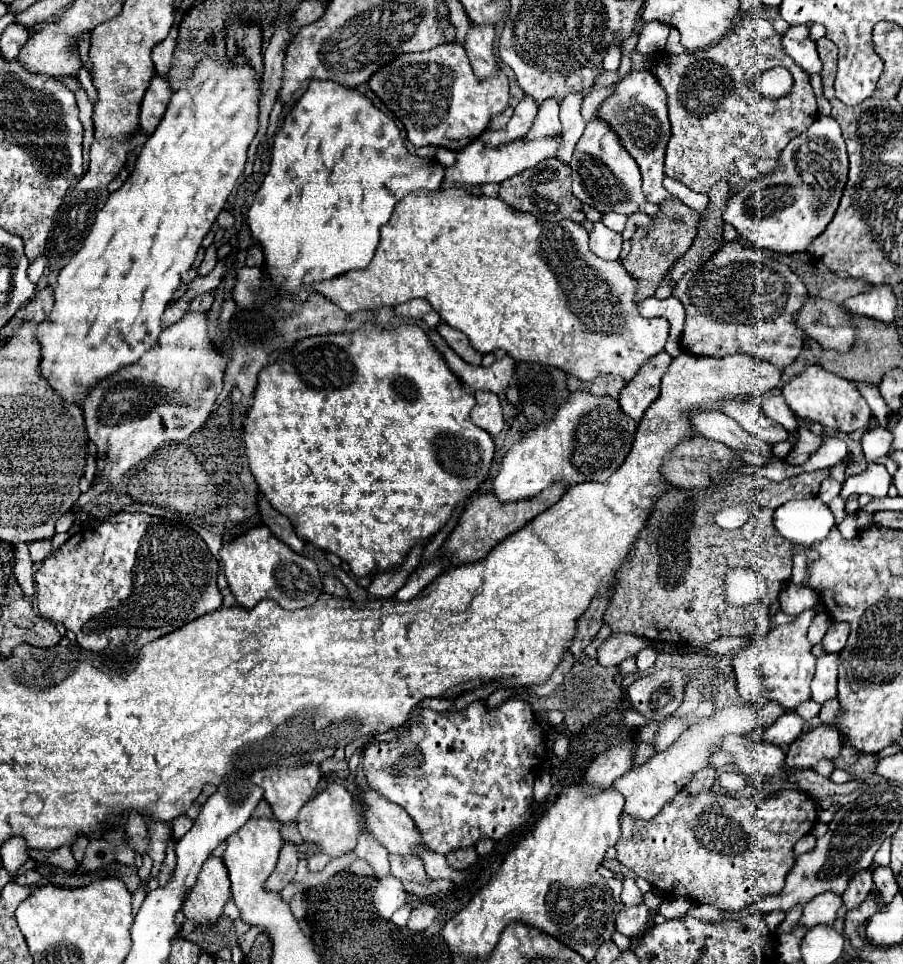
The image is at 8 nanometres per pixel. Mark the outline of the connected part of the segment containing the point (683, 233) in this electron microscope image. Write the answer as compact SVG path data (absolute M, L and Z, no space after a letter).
M671 197L661 203L661 213L653 217L653 225L639 227L635 231L635 235L631 237L631 251L623 259L623 265L639 281L639 295L635 297L637 301L645 299L647 295L653 295L659 287L659 281L669 271L669 267L691 247L691 243L697 235L699 219L701 219L701 215L697 211L689 209L679 199Z

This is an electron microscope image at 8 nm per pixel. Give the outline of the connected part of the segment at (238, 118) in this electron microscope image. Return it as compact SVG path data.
M203 59L199 63L199 67L195 69L193 77L183 81L181 89L173 93L171 103L163 115L163 121L159 123L159 127L155 129L155 133L151 137L147 137L147 143L143 145L141 155L137 157L135 163L135 171L131 173L131 177L123 183L123 187L115 193L111 193L103 205L103 209L97 211L95 223L83 243L83 247L79 249L79 253L61 269L57 283L53 287L53 309L49 313L49 317L37 327L37 343L41 347L41 357L39 357L39 373L43 375L43 379L51 385L51 389L65 401L69 403L79 403L87 393L91 393L91 389L95 389L103 379L115 375L119 369L129 367L139 363L141 355L149 349L153 349L159 343L159 333L161 333L161 323L163 323L163 313L169 307L173 293L179 289L181 285L181 275L185 271L189 271L197 249L201 247L203 237L209 233L211 225L215 223L217 215L221 213L223 205L227 203L227 197L237 181L237 177L243 173L245 167L245 159L247 159L247 147L251 143L251 139L255 137L257 131L257 113L259 113L259 91L261 91L261 81L255 79L255 73L251 71L251 67L247 67L247 59L237 59L239 67L231 67L231 61L227 59L225 63L219 63L217 59Z

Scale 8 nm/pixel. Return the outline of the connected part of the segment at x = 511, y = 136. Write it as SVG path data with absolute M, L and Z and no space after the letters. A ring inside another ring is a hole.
M525 95L525 99L515 107L509 123L503 129L499 129L499 131L487 129L487 131L483 131L483 135L479 139L491 147L499 147L499 145L507 145L515 139L523 139L527 135L527 131L531 129L535 115L537 115L537 107Z

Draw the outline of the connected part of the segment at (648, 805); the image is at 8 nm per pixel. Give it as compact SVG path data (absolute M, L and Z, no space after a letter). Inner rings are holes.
M687 686L685 688L685 696L681 706L675 711L675 715L685 717L689 723L695 724L689 731L685 731L669 749L655 753L649 761L645 761L641 767L635 767L631 771L627 771L627 775L619 777L613 783L613 789L619 791L625 797L625 807L623 813L633 817L633 819L643 819L649 821L653 819L665 803L669 803L679 789L683 789L695 771L707 767L711 755L713 755L713 745L719 745L721 739L729 733L733 735L747 735L749 731L753 731L759 723L773 723L777 717L783 715L783 709L777 703L769 703L765 709L755 711L749 705L729 705L723 709L717 709L714 712L712 702L699 701L697 697L687 701ZM701 716L709 719L703 719L701 723L696 723Z

